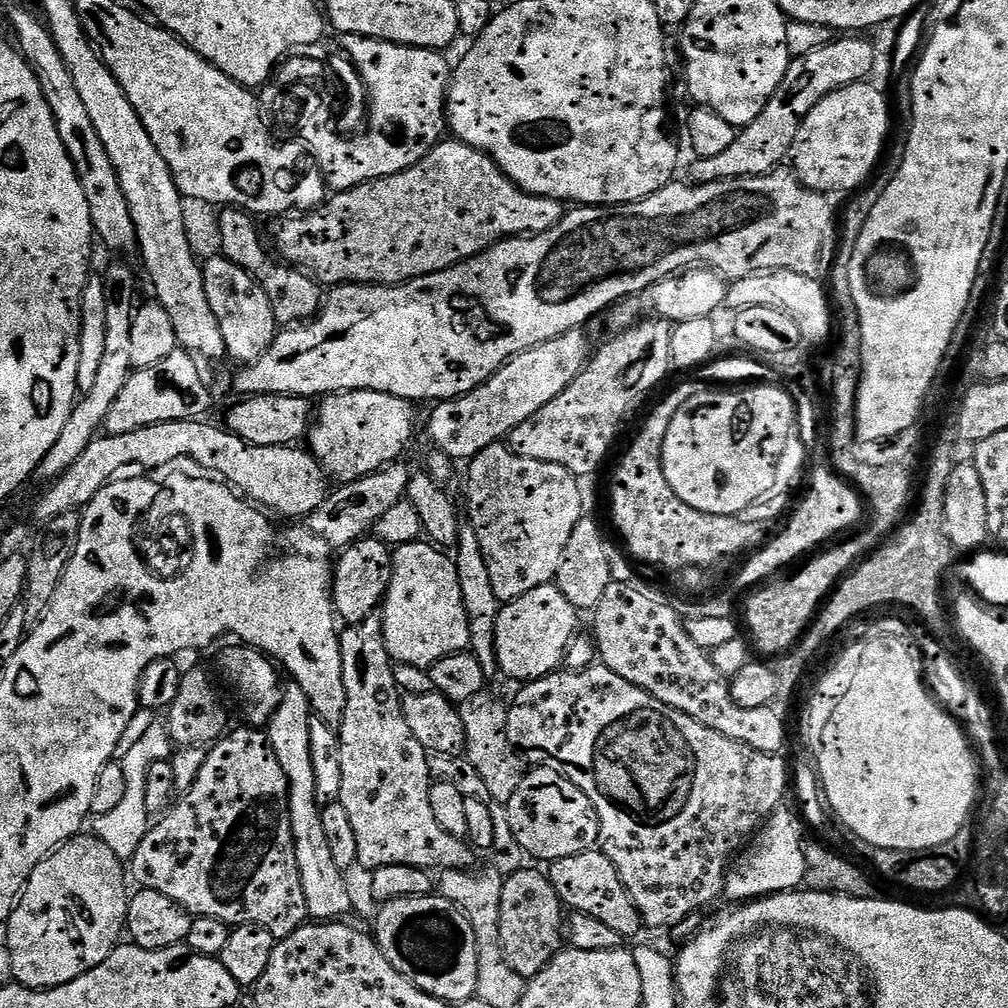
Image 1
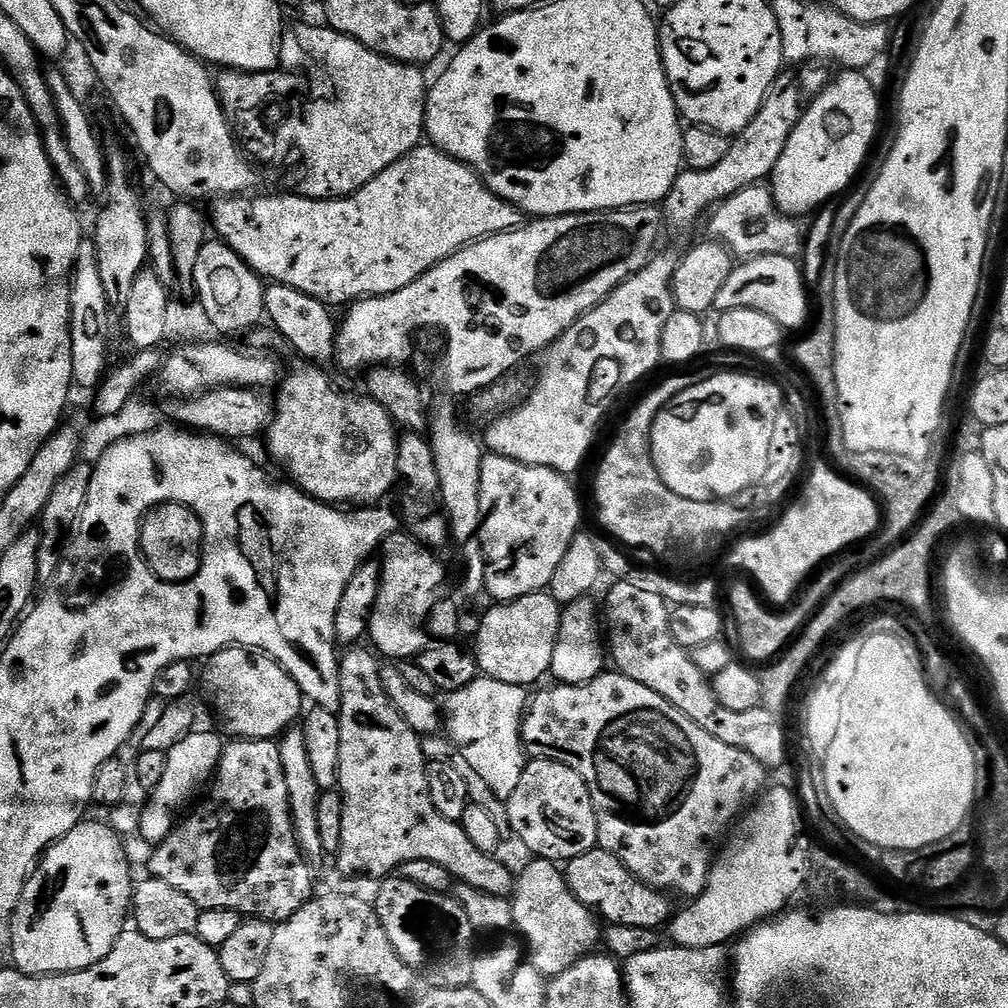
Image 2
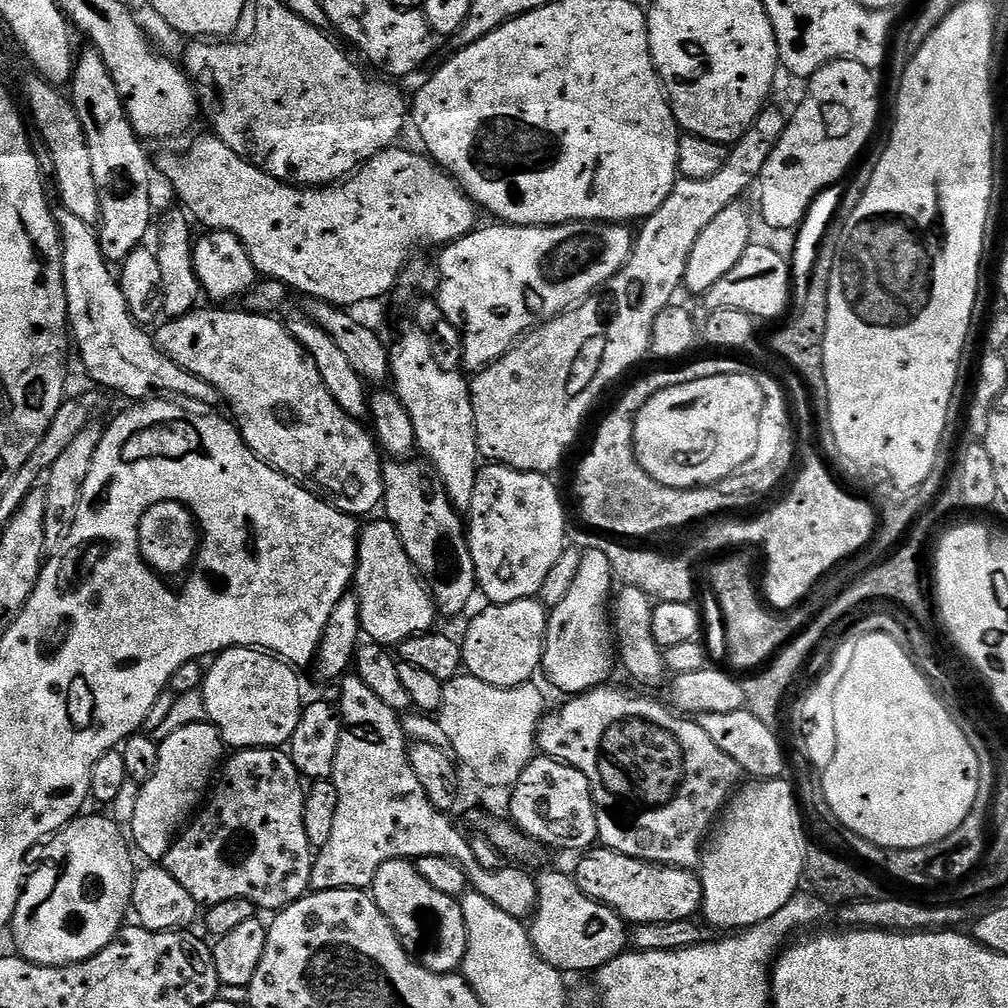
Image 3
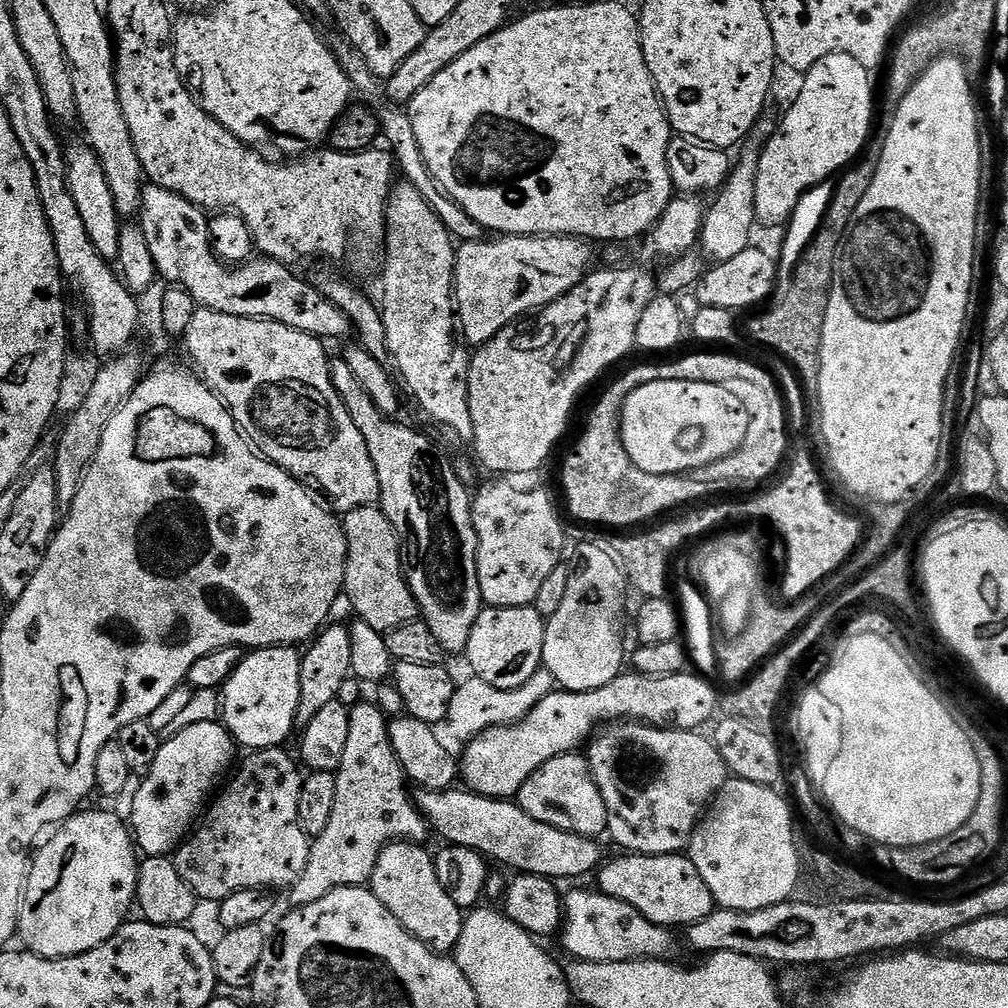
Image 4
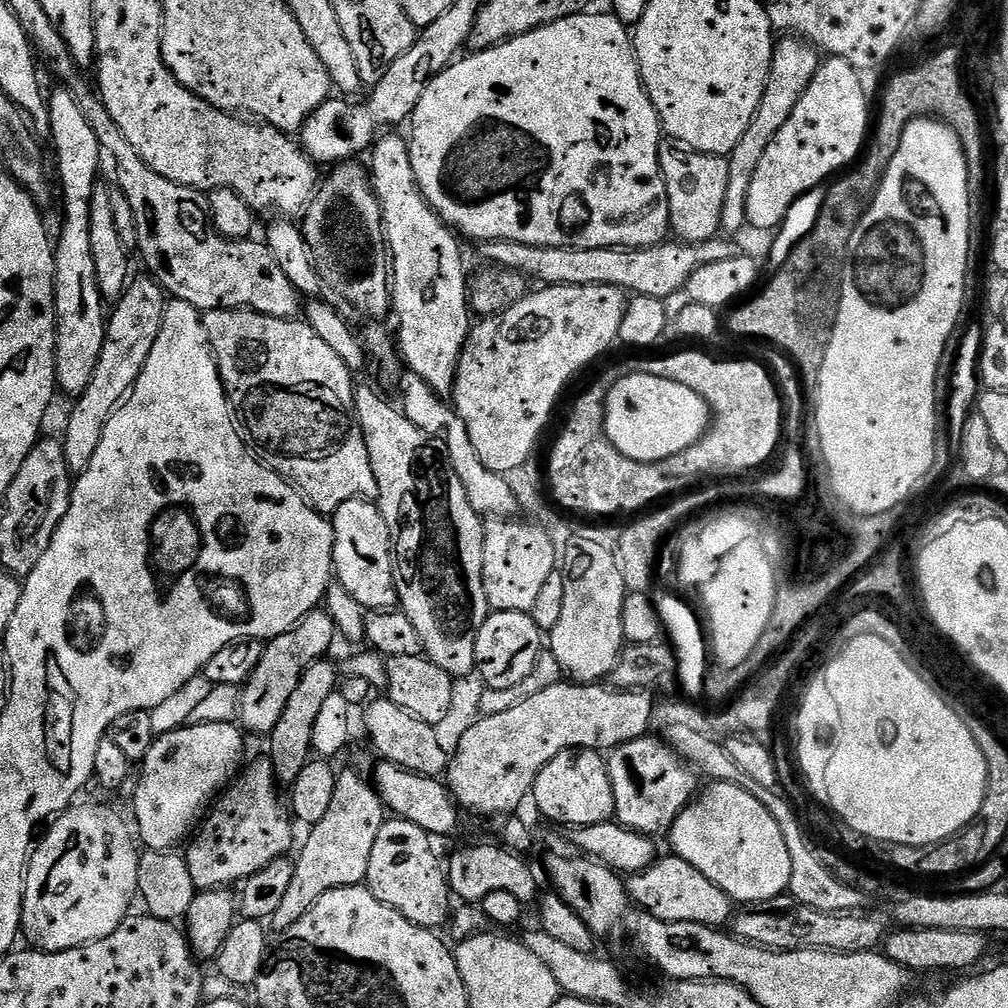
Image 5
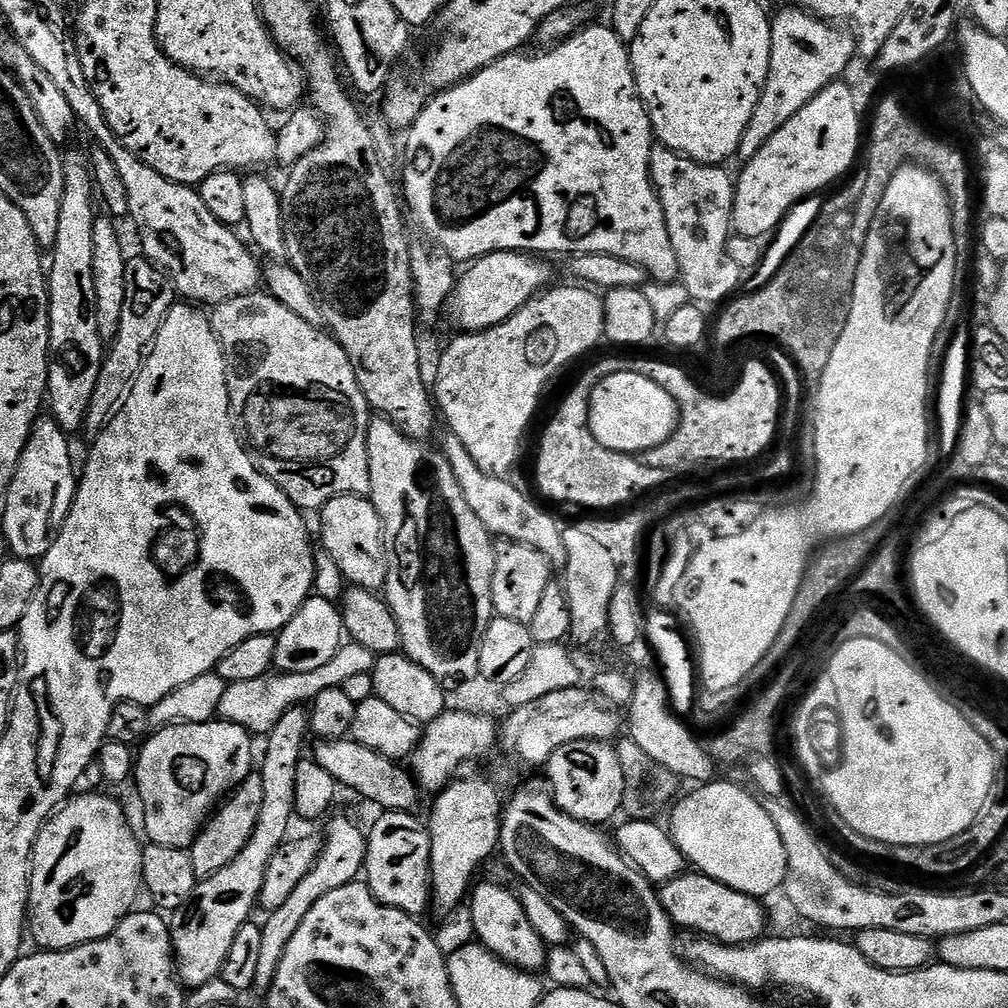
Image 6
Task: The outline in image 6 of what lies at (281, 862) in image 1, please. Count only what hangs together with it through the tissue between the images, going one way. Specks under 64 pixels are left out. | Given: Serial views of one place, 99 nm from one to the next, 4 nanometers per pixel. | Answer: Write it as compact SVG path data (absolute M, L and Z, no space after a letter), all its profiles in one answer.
M252 774L235 789L231 798L225 799L209 815L204 827L196 833L196 841L191 846L190 857L197 877L213 876L238 856L246 846L246 842L250 842L261 806L262 778L258 774Z

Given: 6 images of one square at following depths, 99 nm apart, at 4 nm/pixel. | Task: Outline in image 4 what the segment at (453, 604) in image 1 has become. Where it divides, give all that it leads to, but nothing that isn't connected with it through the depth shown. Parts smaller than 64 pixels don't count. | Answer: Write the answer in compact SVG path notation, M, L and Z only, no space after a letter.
M379 506L359 508L343 513L348 557L344 571L343 595L348 596L355 615L365 620L374 630L386 633L398 626L406 626L417 619L416 599L408 585L405 565L402 563L402 545L392 523Z

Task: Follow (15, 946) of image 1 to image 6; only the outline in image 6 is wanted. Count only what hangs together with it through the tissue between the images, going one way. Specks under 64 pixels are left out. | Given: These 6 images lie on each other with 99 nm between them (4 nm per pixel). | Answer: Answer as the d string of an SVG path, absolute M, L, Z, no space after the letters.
M96 790L89 791L88 793L90 793L89 796L73 795L71 799L41 827L32 846L30 853L32 877L28 880L28 888L26 887L26 928L29 933L32 931L32 936L36 939L35 947L40 950L62 952L66 948L76 948L80 944L89 944L95 940L106 938L120 925L121 918L133 911L135 904L132 903L135 902L136 895L141 895L142 892L142 881L140 878L142 844L136 841L136 836L132 833L132 828L128 825L128 820L124 817L123 810L120 809L121 801L119 799L112 799L108 795L101 794Z

